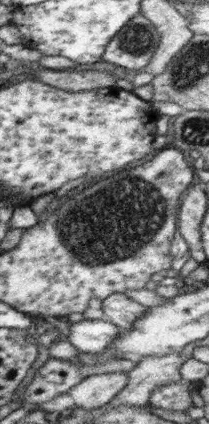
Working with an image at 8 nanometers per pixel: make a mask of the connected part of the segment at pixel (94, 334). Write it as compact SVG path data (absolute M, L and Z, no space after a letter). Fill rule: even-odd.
M84 320L71 323L67 340L83 354L102 355L113 345L113 341L121 335L122 330L113 323L104 320Z

